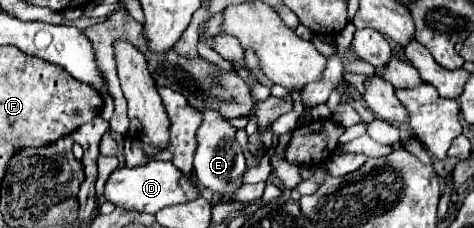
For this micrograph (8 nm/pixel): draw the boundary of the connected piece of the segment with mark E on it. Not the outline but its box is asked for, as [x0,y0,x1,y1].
[195,110,247,198]

